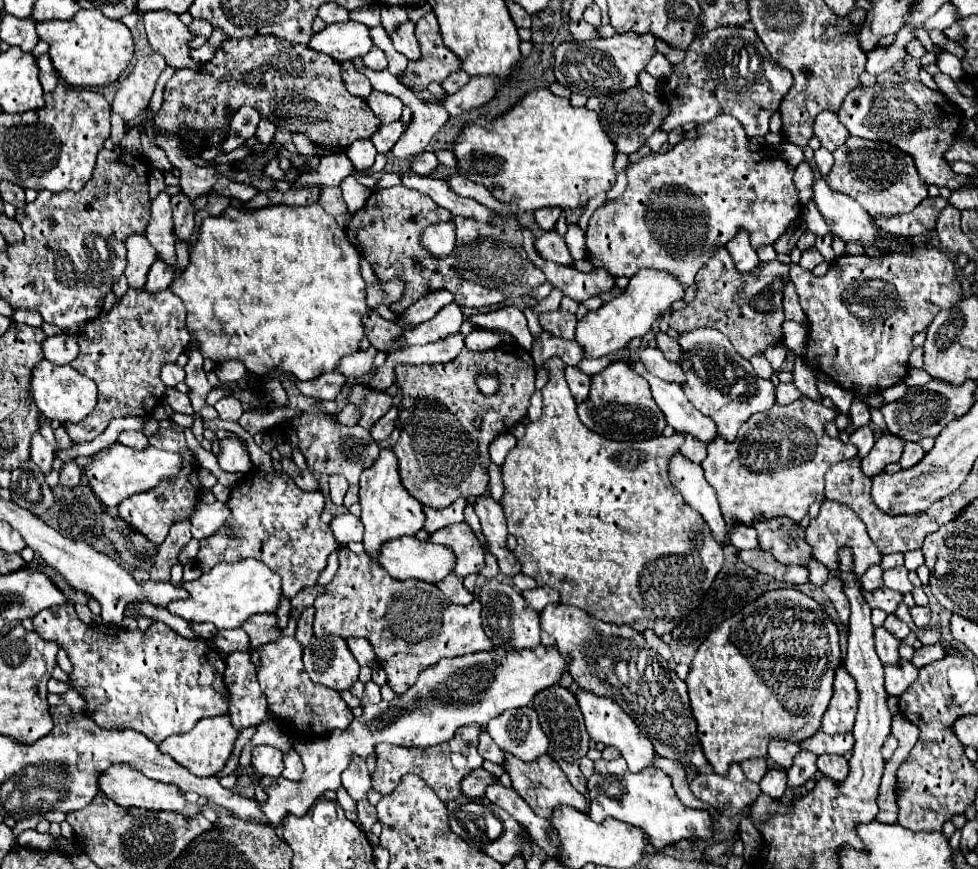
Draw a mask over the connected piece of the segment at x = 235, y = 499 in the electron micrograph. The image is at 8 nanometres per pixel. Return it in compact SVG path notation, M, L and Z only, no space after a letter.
M252 468L232 486L226 506L232 512L230 520L214 536L200 540L196 566L202 572L208 572L218 562L254 558L278 572L282 578L282 596L294 598L302 588L316 584L318 574L328 564L328 556L338 550L330 526L320 522L324 510L322 492L302 492L286 472Z

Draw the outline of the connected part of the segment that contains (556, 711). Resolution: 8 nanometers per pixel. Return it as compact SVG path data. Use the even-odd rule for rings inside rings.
M552 686L552 688L546 688L542 690L534 702L532 702L534 710L538 712L540 716L540 724L542 724L542 730L544 734L548 736L550 740L550 748L548 748L548 754L560 764L560 768L564 770L564 774L568 776L570 784L582 792L586 796L586 778L582 776L578 764L580 764L580 758L586 756L588 752L588 742L590 742L590 736L586 734L586 728L584 728L584 720L582 720L582 712L578 708L578 702L574 698L574 694L568 690L568 688L562 688L562 686Z

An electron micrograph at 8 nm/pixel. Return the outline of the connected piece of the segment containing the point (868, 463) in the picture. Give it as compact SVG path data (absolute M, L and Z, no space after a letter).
M882 434L874 448L870 450L870 454L862 460L862 472L872 478L876 474L880 474L888 464L892 462L898 462L900 456L902 456L902 448L904 448L904 442L900 438L896 438L894 434Z

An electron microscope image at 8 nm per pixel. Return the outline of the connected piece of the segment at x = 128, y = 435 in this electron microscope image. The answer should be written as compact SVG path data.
M136 430L120 432L118 442L124 444L124 446L130 446L130 448L134 448L134 450L144 450L144 448L148 446L148 438L146 438L142 432L136 432Z

